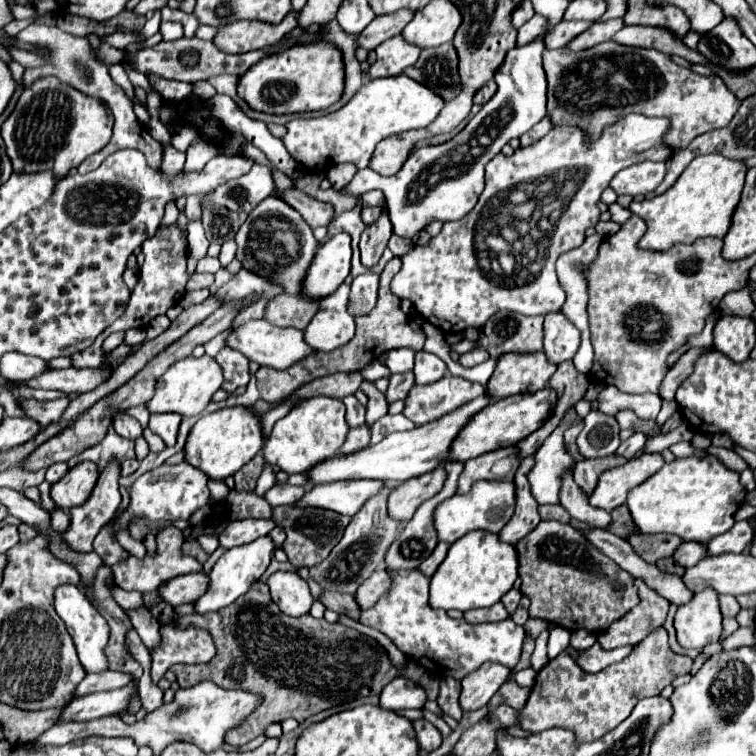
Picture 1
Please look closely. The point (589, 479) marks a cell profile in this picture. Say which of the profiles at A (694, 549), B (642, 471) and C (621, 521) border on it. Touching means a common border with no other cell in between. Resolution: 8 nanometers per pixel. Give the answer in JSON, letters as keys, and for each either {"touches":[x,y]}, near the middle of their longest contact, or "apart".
{"A":"apart","B":{"touches":[603,471]},"C":"apart"}

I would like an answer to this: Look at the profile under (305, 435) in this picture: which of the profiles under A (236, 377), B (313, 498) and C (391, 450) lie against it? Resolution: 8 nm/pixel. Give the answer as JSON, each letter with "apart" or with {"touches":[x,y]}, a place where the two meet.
{"A":"apart","B":"apart","C":{"touches":[321,461]}}

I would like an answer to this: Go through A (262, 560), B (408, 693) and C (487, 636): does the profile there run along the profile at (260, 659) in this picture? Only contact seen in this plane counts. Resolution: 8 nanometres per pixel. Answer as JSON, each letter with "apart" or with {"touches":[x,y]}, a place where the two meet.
{"A":{"touches":[240,595]},"B":{"touches":[410,681]},"C":{"touches":[425,668]}}

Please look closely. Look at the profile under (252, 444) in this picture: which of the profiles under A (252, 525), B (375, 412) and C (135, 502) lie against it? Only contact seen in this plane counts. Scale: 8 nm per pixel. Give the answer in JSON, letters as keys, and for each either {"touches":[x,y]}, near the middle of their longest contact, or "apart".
{"A":"apart","B":"apart","C":{"touches":[198,467]}}

